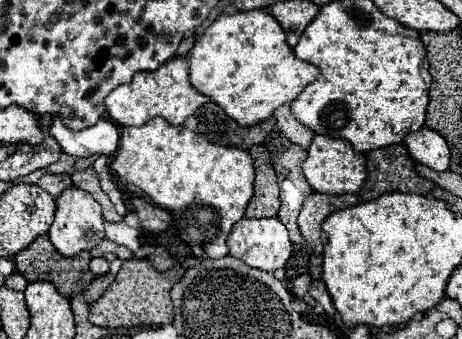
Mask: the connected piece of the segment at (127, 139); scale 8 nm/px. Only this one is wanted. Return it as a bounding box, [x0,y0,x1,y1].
[112,118,254,258]

